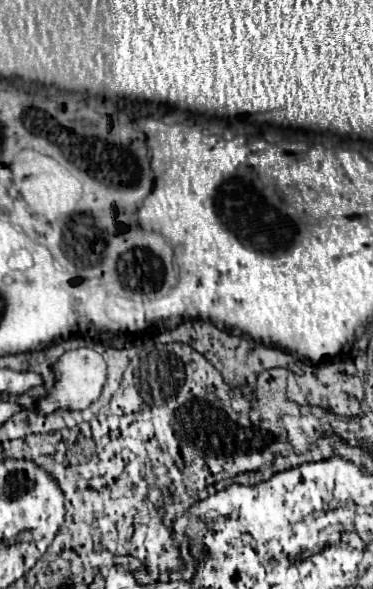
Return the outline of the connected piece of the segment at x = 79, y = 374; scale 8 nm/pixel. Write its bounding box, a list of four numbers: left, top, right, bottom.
[27,348,107,414]

